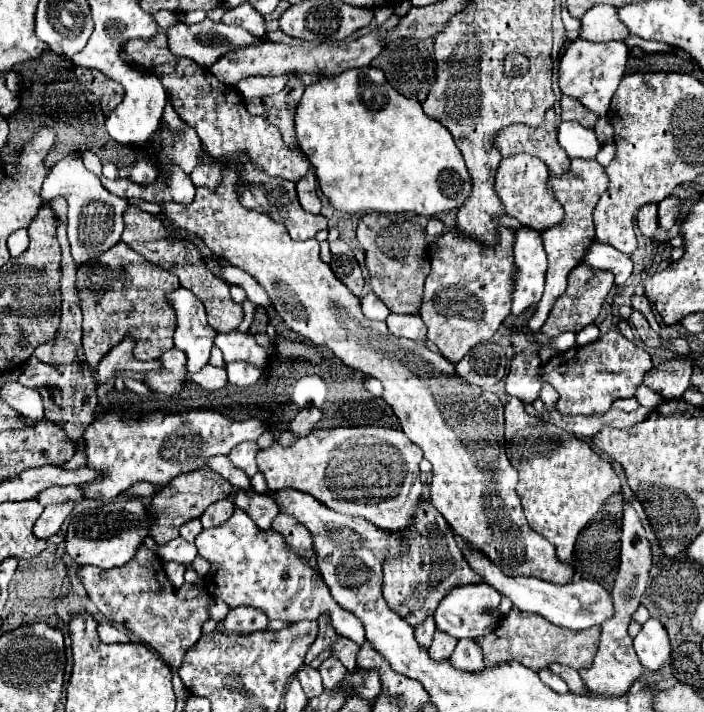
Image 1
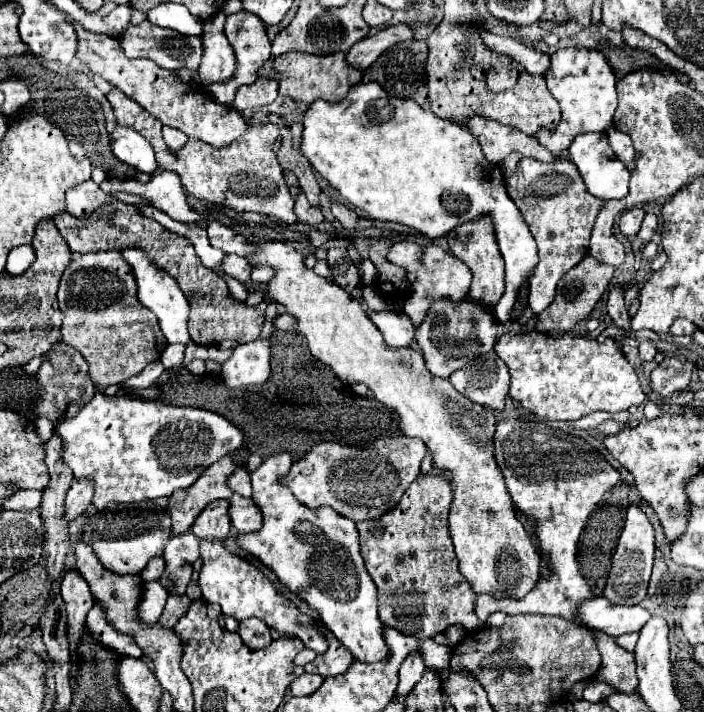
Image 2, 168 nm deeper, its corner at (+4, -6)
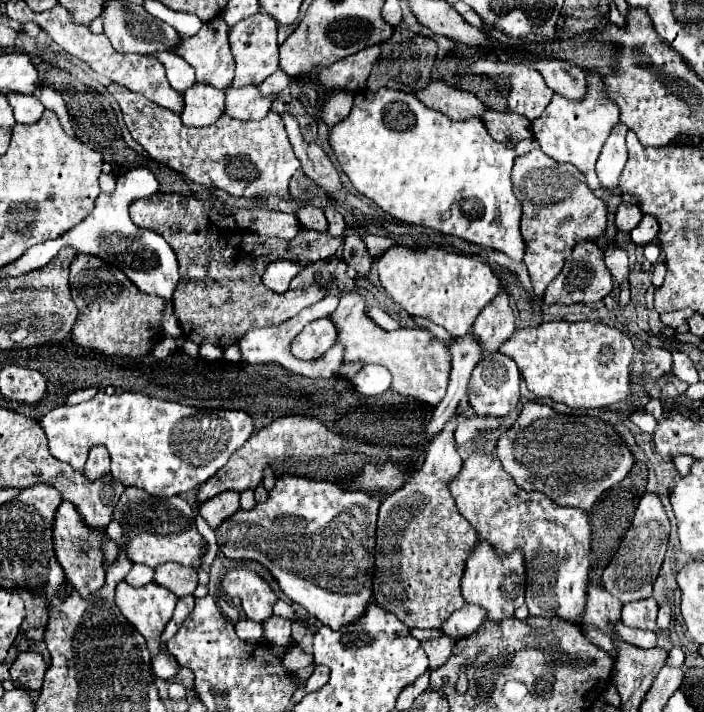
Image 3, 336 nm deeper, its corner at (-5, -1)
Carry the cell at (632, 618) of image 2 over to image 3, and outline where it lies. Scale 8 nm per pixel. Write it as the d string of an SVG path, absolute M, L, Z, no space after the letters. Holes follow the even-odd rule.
M653 598L629 602L629 604L623 604L621 608L621 620L631 628L657 630L655 618L657 618L657 602Z

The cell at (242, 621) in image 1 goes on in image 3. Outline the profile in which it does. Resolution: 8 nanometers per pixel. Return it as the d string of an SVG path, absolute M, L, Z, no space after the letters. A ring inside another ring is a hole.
M269 616L263 622L263 638L267 638L271 644L287 646L291 642L291 620L281 616Z

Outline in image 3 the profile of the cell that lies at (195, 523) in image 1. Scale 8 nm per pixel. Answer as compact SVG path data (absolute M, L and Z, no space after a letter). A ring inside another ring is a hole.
M169 562L169 564L163 564L161 568L157 568L153 580L157 584L169 588L177 598L193 594L193 590L199 584L197 572L191 570L191 566L179 566L179 562Z

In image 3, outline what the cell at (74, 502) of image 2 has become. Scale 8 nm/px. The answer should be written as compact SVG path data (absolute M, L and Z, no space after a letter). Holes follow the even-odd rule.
M95 446L91 452L89 452L89 458L87 458L87 464L85 464L85 470L89 480L95 480L95 478L103 478L109 474L109 454L103 446Z

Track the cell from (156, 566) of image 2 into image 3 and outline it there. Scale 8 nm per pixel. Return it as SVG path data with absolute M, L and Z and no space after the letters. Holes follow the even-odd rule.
M133 564L131 572L127 574L125 580L127 580L131 586L139 588L139 586L145 586L145 584L153 582L153 574L155 574L155 568L143 566L143 564Z

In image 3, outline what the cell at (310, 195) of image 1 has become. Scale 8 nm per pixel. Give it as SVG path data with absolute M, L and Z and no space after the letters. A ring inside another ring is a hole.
M307 204L303 208L297 210L297 218L299 222L309 228L309 230L317 230L317 232L327 232L327 220L325 220L325 214L321 208L313 206L313 204Z

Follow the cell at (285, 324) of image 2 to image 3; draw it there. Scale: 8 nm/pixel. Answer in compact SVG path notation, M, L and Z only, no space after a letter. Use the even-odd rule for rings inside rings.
M319 318L315 322L309 322L291 342L291 352L299 360L315 360L323 356L337 338L337 330L327 318Z

